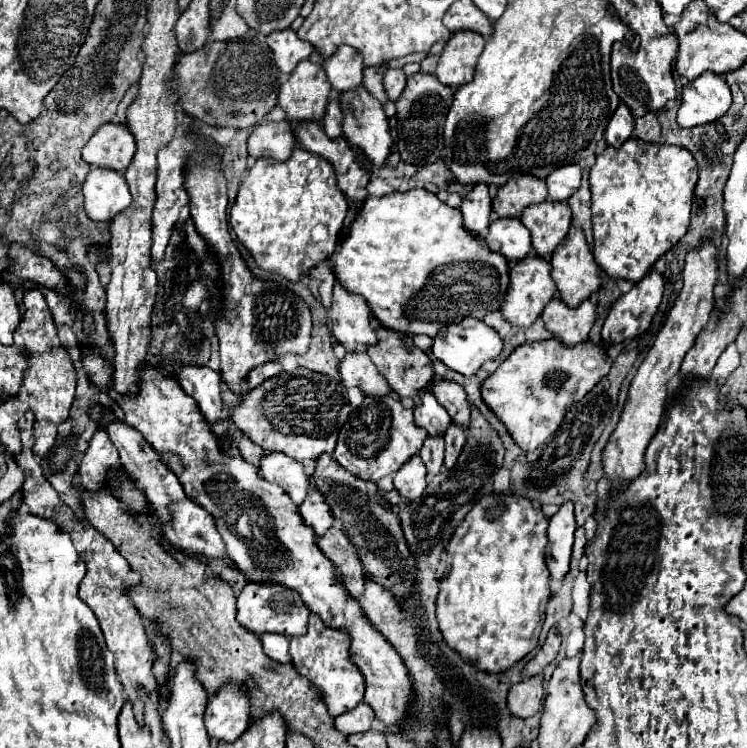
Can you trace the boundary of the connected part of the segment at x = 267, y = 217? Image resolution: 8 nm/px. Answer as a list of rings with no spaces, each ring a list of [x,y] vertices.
[[[295,149],[289,161],[283,163],[257,159],[241,181],[229,223],[237,241],[251,253],[259,269],[283,275],[287,281],[295,283],[317,263],[331,257],[345,215],[347,201],[337,187],[331,163],[315,159],[315,155],[305,149]]]

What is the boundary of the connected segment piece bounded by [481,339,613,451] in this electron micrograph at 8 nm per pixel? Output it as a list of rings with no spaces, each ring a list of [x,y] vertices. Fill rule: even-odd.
[[[557,339],[549,341],[535,341],[535,343],[525,343],[517,347],[499,367],[493,375],[489,375],[483,385],[481,385],[481,395],[485,403],[493,409],[493,413],[505,423],[505,427],[513,433],[515,443],[523,451],[535,451],[563,421],[563,415],[569,411],[573,403],[579,403],[591,389],[593,385],[609,373],[613,365],[613,359],[607,355],[605,345],[595,345],[591,341],[581,341],[573,347],[563,345]]]

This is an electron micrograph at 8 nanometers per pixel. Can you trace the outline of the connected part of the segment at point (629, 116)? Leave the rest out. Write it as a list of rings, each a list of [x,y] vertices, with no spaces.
[[[621,103],[605,129],[605,141],[609,145],[597,155],[589,183],[593,193],[595,261],[609,277],[637,283],[659,255],[667,253],[687,233],[697,183],[697,163],[683,147],[629,139],[633,129],[635,117],[631,109]]]

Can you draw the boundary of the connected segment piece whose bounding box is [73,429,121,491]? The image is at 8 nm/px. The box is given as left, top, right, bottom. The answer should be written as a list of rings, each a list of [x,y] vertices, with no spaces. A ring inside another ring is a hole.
[[[101,429],[93,435],[89,441],[89,449],[85,451],[85,457],[81,461],[79,473],[73,479],[75,487],[85,487],[89,491],[99,491],[105,487],[105,477],[109,469],[119,469],[119,453],[115,445],[109,441],[107,433]]]

